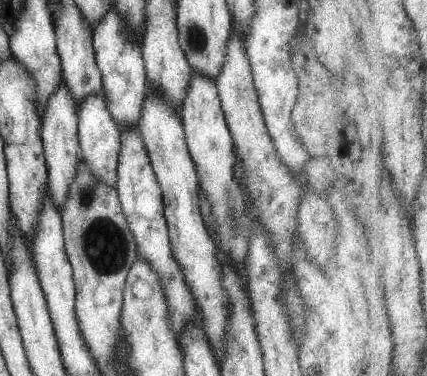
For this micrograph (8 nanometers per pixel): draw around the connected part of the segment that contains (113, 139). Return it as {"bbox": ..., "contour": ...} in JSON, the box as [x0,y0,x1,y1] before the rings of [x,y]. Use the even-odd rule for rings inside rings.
{"bbox":[76,94,119,190],"contour":[[[89,94],[81,100],[76,107],[77,138],[79,143],[79,156],[85,160],[87,170],[91,170],[101,182],[116,190],[116,167],[119,154],[118,128],[107,111],[107,105],[102,94]]]}

